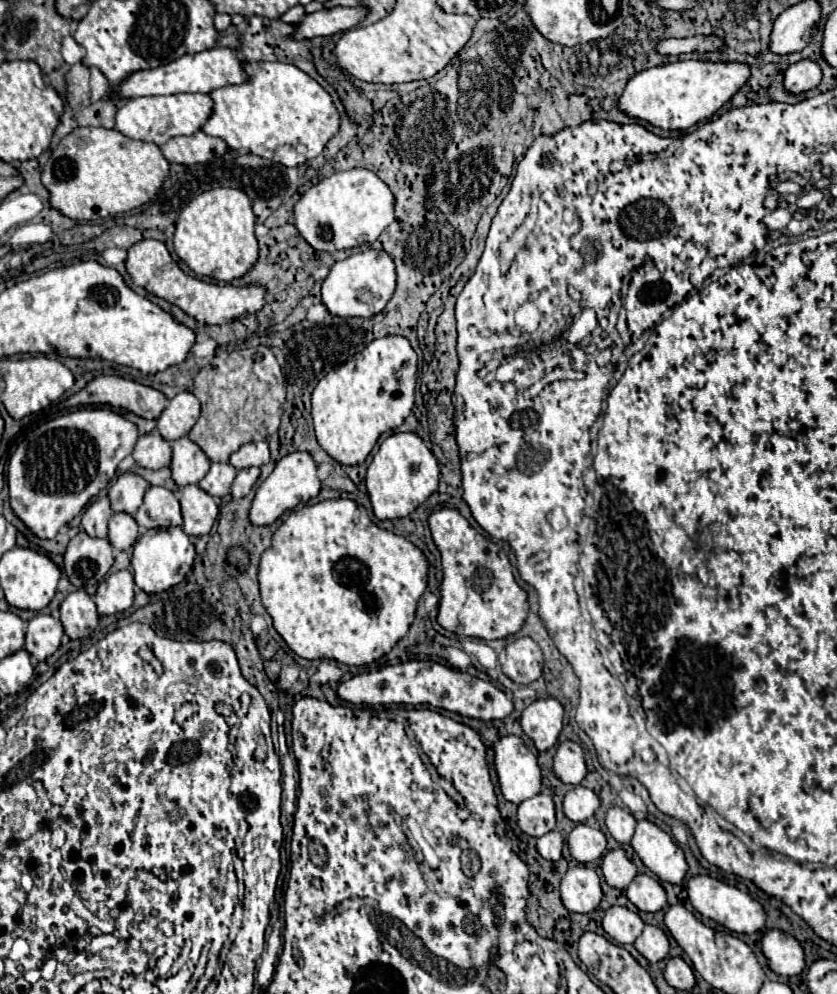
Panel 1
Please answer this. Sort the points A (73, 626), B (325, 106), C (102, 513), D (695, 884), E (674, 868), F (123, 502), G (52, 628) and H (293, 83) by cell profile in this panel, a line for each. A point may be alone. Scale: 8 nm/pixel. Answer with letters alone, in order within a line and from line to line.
A
B H
C
D
E
F
G

